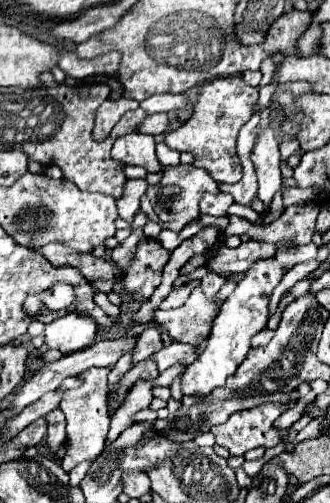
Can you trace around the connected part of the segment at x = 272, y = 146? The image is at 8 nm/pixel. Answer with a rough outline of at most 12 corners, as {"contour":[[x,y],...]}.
{"contour":[[262,112],[262,134],[250,158],[258,174],[258,198],[268,208],[282,186],[280,152]]}

